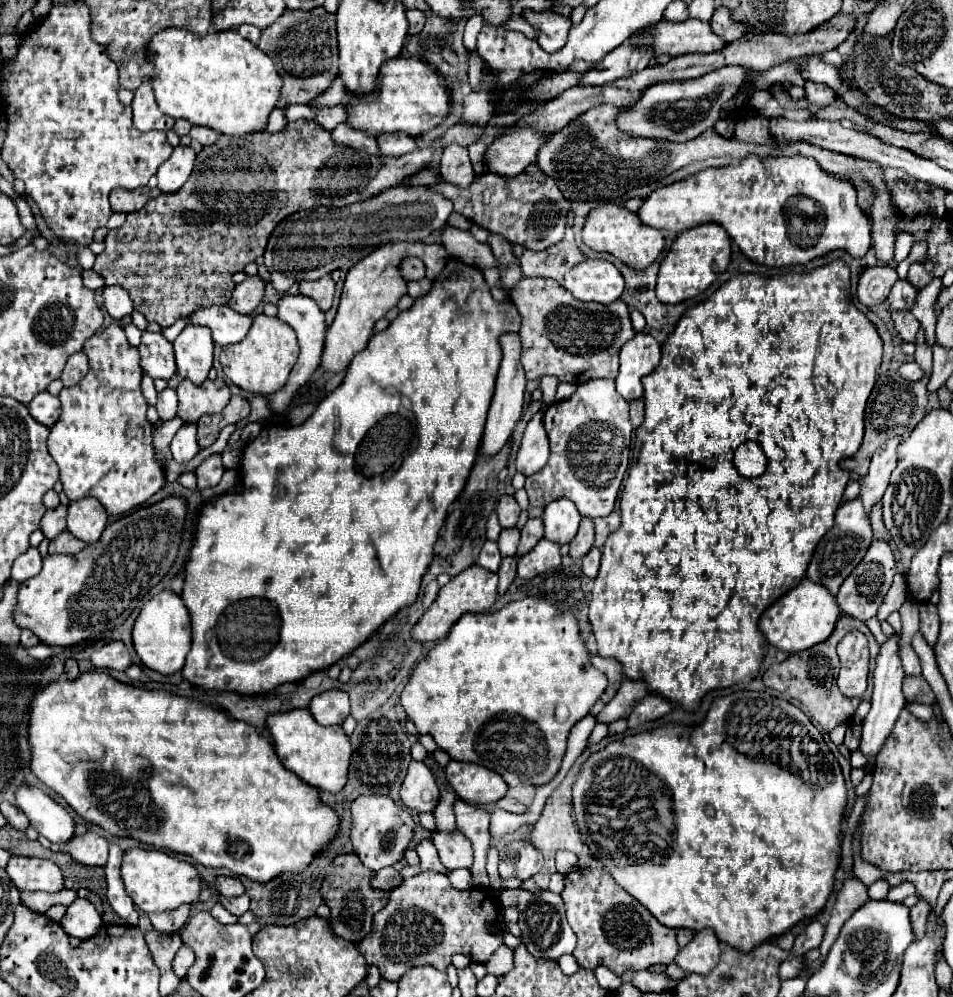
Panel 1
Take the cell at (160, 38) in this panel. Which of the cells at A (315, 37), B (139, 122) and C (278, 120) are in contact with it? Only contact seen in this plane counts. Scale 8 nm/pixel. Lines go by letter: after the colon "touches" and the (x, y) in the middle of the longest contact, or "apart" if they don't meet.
A: touches (274, 67)
B: touches (156, 102)
C: touches (267, 117)

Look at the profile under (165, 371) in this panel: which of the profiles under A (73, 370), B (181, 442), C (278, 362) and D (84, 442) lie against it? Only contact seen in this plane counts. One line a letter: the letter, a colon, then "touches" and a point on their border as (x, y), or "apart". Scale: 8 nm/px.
A: apart
B: apart
C: apart
D: touches (140, 360)

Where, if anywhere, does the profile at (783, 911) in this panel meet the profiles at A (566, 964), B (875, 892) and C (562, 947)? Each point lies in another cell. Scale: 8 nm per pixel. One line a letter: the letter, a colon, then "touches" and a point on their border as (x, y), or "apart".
A: apart
B: apart
C: apart

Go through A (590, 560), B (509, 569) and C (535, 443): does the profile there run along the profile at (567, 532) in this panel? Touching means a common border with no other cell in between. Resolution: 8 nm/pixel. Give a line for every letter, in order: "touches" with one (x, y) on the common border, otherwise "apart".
A: apart
B: apart
C: apart

